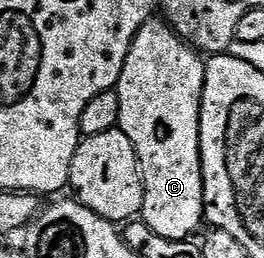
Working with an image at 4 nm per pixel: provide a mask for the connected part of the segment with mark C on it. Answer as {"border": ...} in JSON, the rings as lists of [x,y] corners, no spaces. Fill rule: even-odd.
{"border":[[[151,18],[135,34],[127,62],[115,89],[119,98],[117,123],[135,146],[145,187],[139,216],[155,236],[190,239],[205,215],[201,177],[201,95],[205,60],[168,23]]]}

